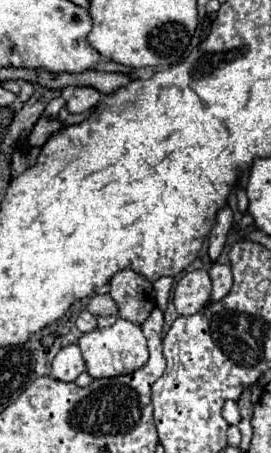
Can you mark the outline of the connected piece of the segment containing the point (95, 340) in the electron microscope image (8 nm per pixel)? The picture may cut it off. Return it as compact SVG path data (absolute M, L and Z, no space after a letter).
M119 318L109 328L97 328L93 332L87 332L79 338L79 344L83 360L87 364L87 372L91 378L113 378L119 374L131 374L137 368L141 368L149 354L147 354L147 340L141 332L141 328L133 322L127 322Z

